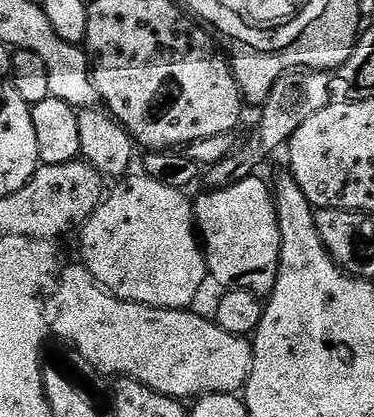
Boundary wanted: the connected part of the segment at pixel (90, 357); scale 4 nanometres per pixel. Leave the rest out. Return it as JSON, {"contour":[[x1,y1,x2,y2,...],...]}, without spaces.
{"contour":[[83,265,68,266,60,274,60,283,51,295,56,303,56,330,80,342,80,355,85,363,96,362,96,372,132,378,154,392,177,400,195,400,205,394,236,394,248,383,252,367,252,343,247,337,226,332,211,317,203,318,186,310,156,310,137,302,123,302,96,285]]}

